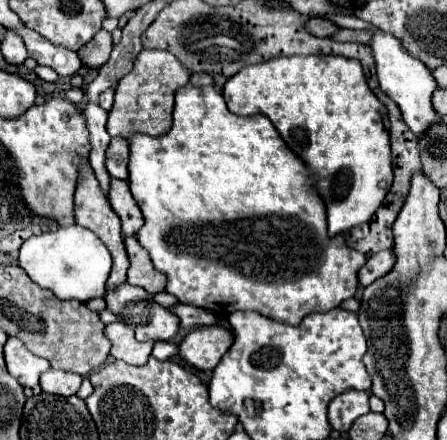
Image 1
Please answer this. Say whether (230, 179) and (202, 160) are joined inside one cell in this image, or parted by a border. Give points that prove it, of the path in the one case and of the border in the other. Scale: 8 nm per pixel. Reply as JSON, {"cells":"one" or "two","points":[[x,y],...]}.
{"cells":"one","points":[[215,159]]}

